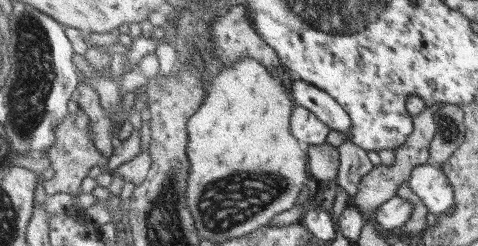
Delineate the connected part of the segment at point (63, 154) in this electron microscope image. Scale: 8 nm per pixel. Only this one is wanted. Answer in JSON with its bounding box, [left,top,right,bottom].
[43,109,108,196]

